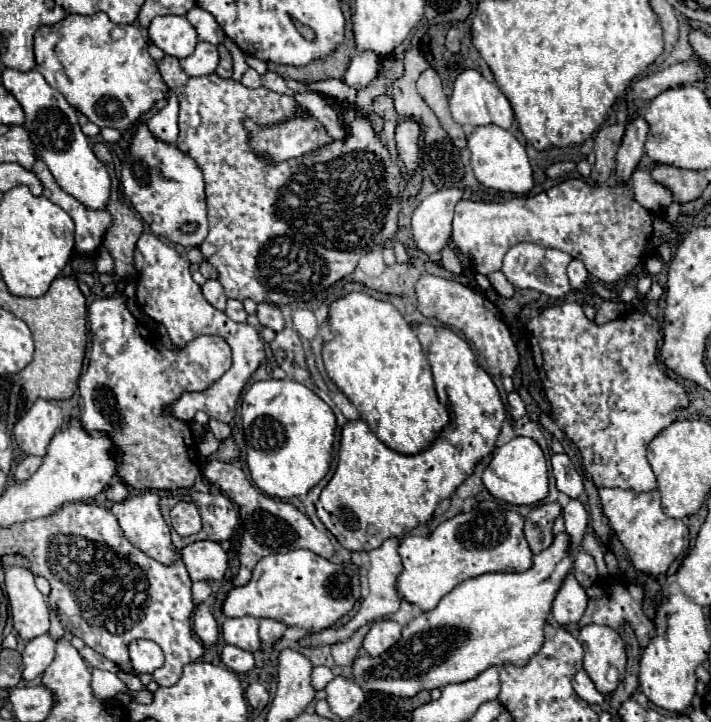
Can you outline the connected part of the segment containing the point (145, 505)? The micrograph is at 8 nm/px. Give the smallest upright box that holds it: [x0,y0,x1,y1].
[111,492,177,564]

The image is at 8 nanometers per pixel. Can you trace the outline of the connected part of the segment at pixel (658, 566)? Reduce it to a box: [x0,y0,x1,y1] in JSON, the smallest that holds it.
[599,488,689,578]

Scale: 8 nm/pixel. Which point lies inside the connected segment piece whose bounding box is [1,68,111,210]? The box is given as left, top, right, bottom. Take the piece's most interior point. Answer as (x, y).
(52, 123)

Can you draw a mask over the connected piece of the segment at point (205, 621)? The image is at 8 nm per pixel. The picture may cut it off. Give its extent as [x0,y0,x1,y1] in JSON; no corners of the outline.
[193,602,219,646]

